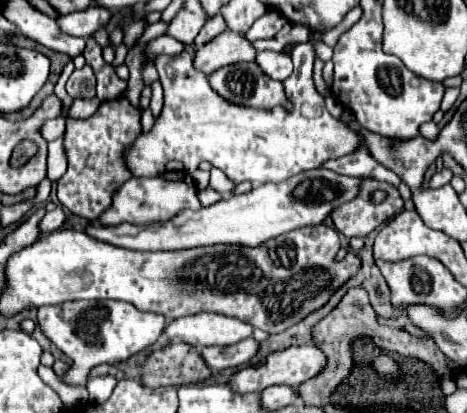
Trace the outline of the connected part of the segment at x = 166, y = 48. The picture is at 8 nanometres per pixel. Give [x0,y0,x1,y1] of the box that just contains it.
[148,35,184,59]

